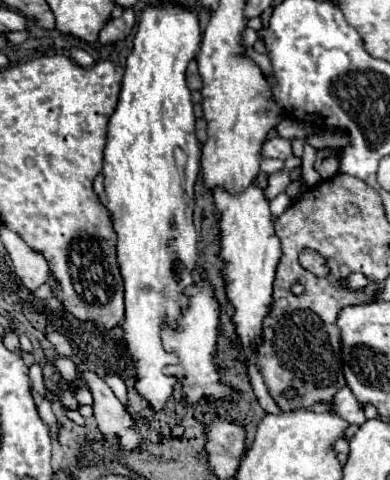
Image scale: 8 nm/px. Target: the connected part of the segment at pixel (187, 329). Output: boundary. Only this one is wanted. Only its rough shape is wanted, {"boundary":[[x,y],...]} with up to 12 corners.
{"boundary":[[201,277],[185,291],[179,329],[163,345],[187,401],[237,399],[219,381],[213,351],[219,329],[213,289]]}

